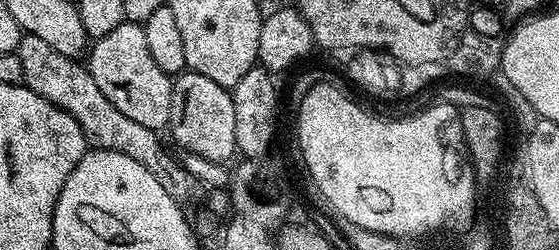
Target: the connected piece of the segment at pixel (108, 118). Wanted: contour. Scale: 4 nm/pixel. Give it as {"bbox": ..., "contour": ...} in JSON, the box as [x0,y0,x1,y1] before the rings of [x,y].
{"bbox":[16,34,200,201],"contour":[[[28,34],[19,38],[16,54],[20,57],[22,83],[32,89],[32,93],[44,97],[44,101],[67,111],[86,134],[87,144],[100,151],[124,153],[124,157],[140,161],[140,165],[144,165],[144,169],[148,169],[148,173],[152,173],[152,177],[156,177],[156,181],[160,181],[160,185],[164,185],[164,189],[168,189],[168,193],[176,200],[187,201],[197,197],[200,192],[198,179],[192,177],[192,173],[188,173],[188,169],[184,169],[177,158],[173,159],[166,152],[162,144],[163,136],[120,113],[120,109],[116,109],[116,105],[112,105],[112,101],[100,93],[85,62],[60,53],[60,49],[52,49],[52,45],[48,45],[48,41],[43,41],[41,37]]]}

